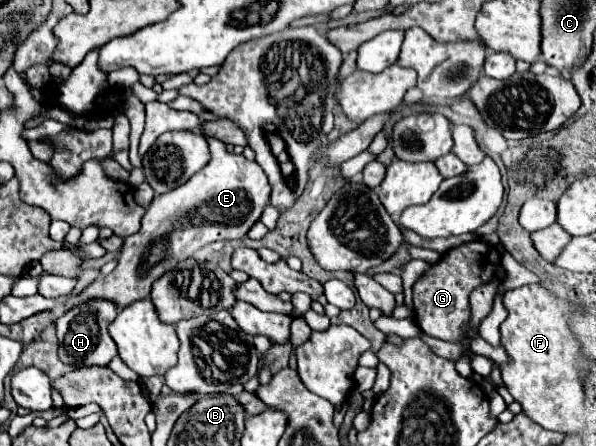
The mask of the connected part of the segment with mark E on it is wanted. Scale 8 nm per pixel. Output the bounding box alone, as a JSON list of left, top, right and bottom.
[65,136,269,308]

